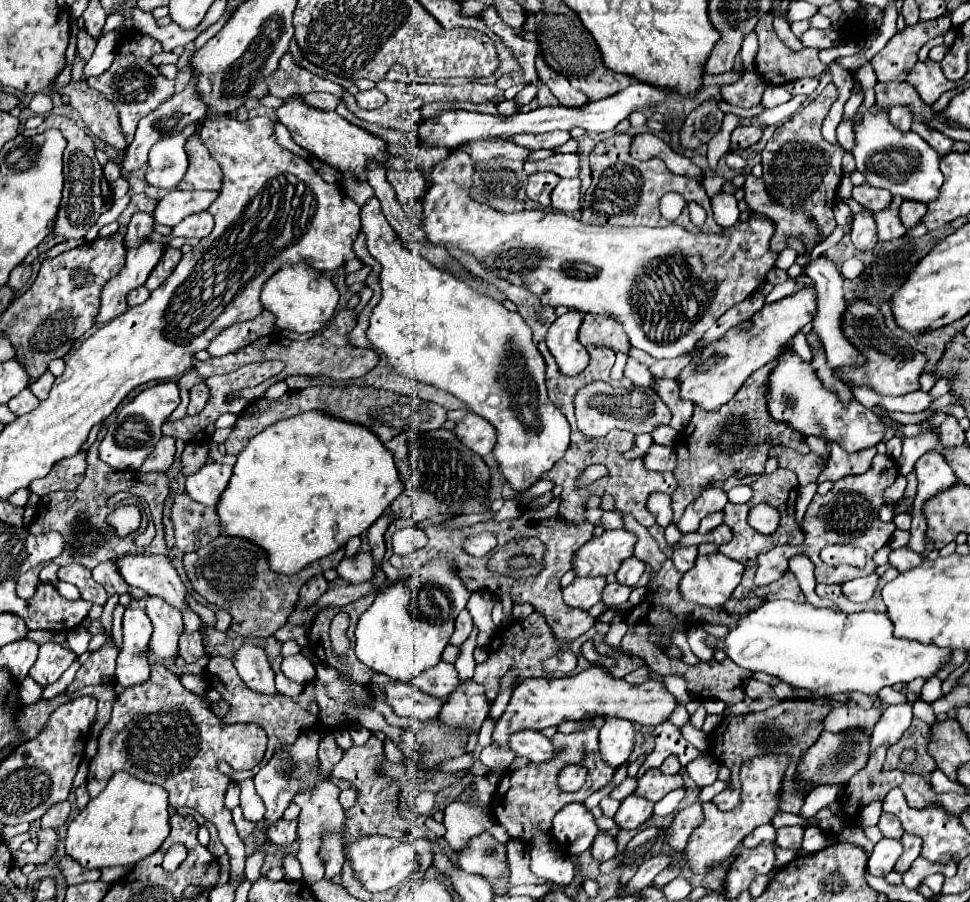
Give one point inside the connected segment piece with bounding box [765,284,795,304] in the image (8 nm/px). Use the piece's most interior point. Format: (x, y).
(779, 292)

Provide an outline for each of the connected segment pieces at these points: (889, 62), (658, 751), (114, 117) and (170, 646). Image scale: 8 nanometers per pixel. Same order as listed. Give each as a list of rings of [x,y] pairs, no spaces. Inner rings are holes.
[[[943,15],[939,19],[931,19],[931,21],[919,21],[913,27],[905,27],[903,33],[895,33],[895,37],[871,59],[873,71],[877,75],[877,81],[903,81],[907,77],[907,71],[911,71],[911,67],[917,61],[917,51],[933,37],[937,35],[945,35],[951,29],[951,19],[949,15]]]
[[[669,721],[657,725],[655,731],[653,731],[653,735],[655,735],[655,751],[645,759],[645,763],[643,763],[641,769],[637,771],[635,779],[641,779],[641,775],[643,775],[649,767],[661,767],[661,763],[663,763],[669,755],[677,755],[677,757],[679,757],[679,763],[681,763],[683,767],[685,767],[693,757],[703,755],[703,753],[699,753],[691,743],[687,743],[687,741],[681,737],[679,729],[677,729],[673,723],[669,723]]]
[[[83,77],[77,83],[69,81],[69,85],[57,89],[57,93],[71,99],[71,105],[77,109],[83,123],[93,135],[97,135],[103,143],[115,147],[117,151],[127,151],[129,143],[125,141],[123,129],[119,125],[117,107],[107,101],[103,93],[89,87]]]
[[[149,597],[145,611],[153,623],[151,651],[159,659],[173,659],[179,653],[179,631],[183,631],[181,613],[159,597]]]

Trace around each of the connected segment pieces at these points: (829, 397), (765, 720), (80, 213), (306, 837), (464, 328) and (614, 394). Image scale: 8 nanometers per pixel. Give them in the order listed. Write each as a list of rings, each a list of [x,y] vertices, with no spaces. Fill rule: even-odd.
[[[791,345],[781,351],[775,369],[771,369],[767,383],[767,409],[771,419],[777,423],[789,425],[803,437],[813,435],[825,439],[827,443],[837,443],[847,453],[875,447],[885,437],[885,423],[873,409],[863,407],[857,399],[851,399],[849,405],[843,405],[841,399],[819,381],[811,363],[805,363]]]
[[[781,701],[779,705],[745,715],[727,715],[723,723],[709,735],[709,749],[721,761],[721,765],[731,769],[731,781],[728,788],[713,798],[714,803],[722,811],[730,811],[739,803],[741,783],[739,769],[743,761],[751,757],[763,755],[789,755],[791,757],[791,741],[799,745],[811,745],[819,733],[823,731],[823,719],[831,711],[829,705],[813,705],[809,701]]]
[[[49,115],[45,117],[45,121],[33,129],[33,131],[27,131],[27,129],[21,129],[21,135],[37,135],[37,133],[43,133],[47,129],[59,129],[63,133],[63,137],[67,139],[67,147],[65,147],[65,153],[63,153],[63,177],[65,177],[65,187],[63,187],[63,199],[59,203],[59,211],[55,215],[55,223],[53,223],[53,229],[51,233],[27,255],[23,260],[23,264],[28,265],[33,262],[33,259],[41,253],[45,253],[47,249],[51,249],[53,245],[61,243],[61,241],[67,241],[67,239],[81,239],[87,229],[91,225],[97,223],[99,215],[103,211],[109,211],[111,205],[113,205],[113,193],[111,193],[111,187],[103,175],[103,169],[99,165],[99,161],[95,159],[95,147],[93,147],[93,141],[91,137],[79,129],[75,125],[73,119],[69,117],[61,117],[61,115]]]
[[[319,781],[313,787],[305,787],[295,795],[295,803],[301,807],[301,815],[297,819],[297,843],[299,843],[299,863],[303,871],[303,881],[307,885],[313,885],[323,879],[325,867],[323,861],[319,859],[319,847],[321,847],[321,837],[325,831],[337,831],[343,833],[343,819],[345,819],[345,809],[339,805],[339,789],[331,781]]]
[[[369,199],[361,209],[361,227],[367,235],[369,253],[383,265],[379,277],[383,297],[369,319],[369,341],[375,345],[375,349],[387,355],[391,367],[395,367],[395,371],[401,375],[455,395],[467,405],[471,413],[487,419],[497,433],[493,455],[507,485],[517,493],[531,489],[541,479],[541,475],[551,471],[551,467],[563,457],[563,451],[567,451],[569,443],[569,423],[547,397],[545,361],[531,341],[531,329],[527,323],[523,323],[519,313],[507,311],[499,301],[477,293],[451,273],[441,271],[427,259],[411,253],[387,223],[379,199]]]
[[[595,381],[577,391],[575,417],[577,417],[577,427],[585,437],[605,437],[611,429],[625,429],[639,435],[639,433],[651,433],[661,425],[669,425],[671,411],[661,401],[661,397],[649,387],[615,389],[603,381]]]

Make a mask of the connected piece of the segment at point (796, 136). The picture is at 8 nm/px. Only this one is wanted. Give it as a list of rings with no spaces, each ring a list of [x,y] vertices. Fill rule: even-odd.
[[[831,83],[823,89],[823,93],[811,101],[801,113],[793,115],[787,123],[777,127],[773,137],[767,141],[763,149],[763,181],[771,195],[779,199],[785,207],[803,207],[811,211],[813,219],[819,223],[819,231],[823,237],[829,237],[837,227],[833,217],[833,205],[837,201],[837,187],[841,183],[841,159],[843,147],[831,145],[821,135],[821,123],[829,111],[829,107],[837,99],[837,87]]]

